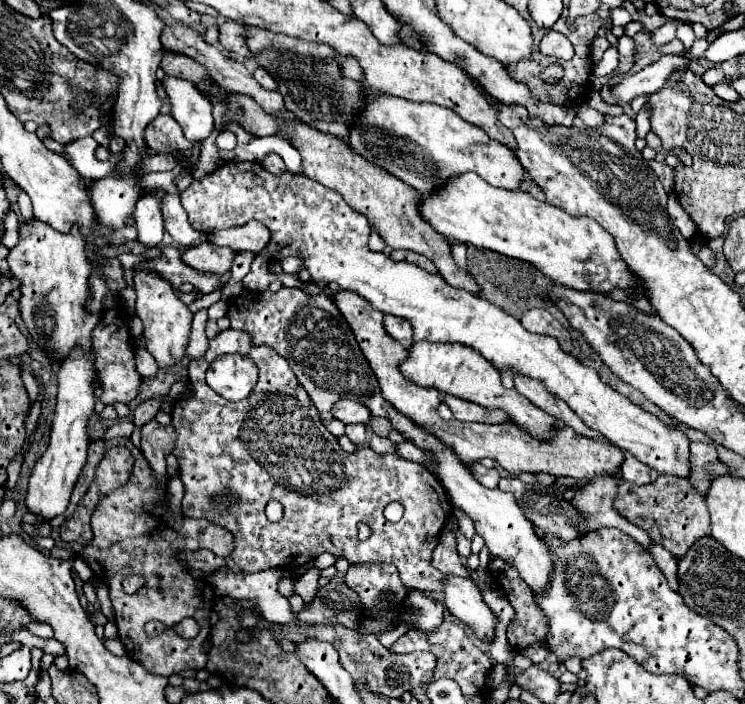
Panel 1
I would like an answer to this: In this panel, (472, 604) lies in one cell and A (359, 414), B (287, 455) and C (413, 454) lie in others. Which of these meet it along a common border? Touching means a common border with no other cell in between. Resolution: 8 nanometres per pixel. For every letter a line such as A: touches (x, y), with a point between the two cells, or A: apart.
A: apart
B: touches (443, 585)
C: apart

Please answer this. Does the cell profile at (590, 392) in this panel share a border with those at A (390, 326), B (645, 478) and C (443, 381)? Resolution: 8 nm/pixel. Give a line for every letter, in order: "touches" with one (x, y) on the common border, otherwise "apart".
A: touches (406, 320)
B: touches (642, 461)
C: touches (460, 344)

